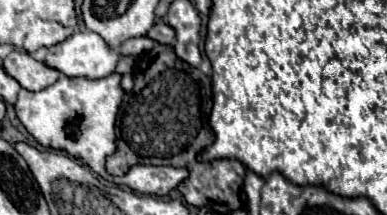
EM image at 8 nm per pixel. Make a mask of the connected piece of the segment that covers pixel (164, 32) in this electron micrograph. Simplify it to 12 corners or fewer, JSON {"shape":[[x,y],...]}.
{"shape":[[166,22],[154,24],[148,36],[160,44],[174,44],[176,32]]}

